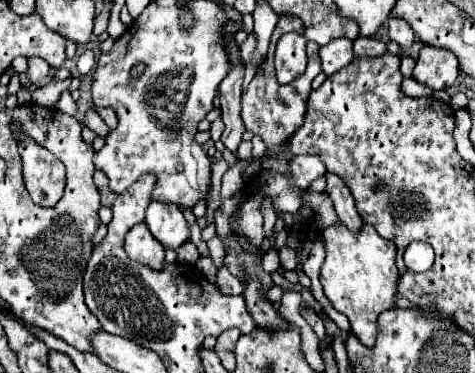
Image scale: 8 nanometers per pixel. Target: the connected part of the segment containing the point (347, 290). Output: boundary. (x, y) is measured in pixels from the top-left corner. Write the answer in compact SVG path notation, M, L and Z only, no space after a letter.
M343 223L325 231L327 257L321 267L321 285L333 307L351 323L351 333L365 345L375 347L377 317L381 311L395 309L399 271L395 267L395 247L381 239L373 227L363 225L361 233L353 233Z

